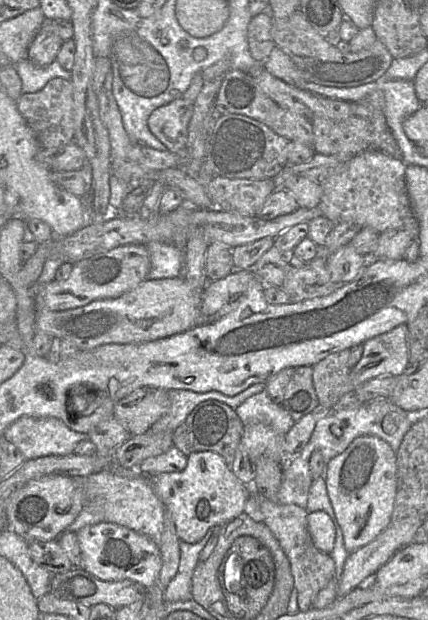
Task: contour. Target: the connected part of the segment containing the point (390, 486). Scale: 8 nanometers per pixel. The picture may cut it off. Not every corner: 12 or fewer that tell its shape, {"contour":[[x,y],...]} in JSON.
{"contour":[[355,438],[326,465],[352,553],[391,522],[396,453]]}

